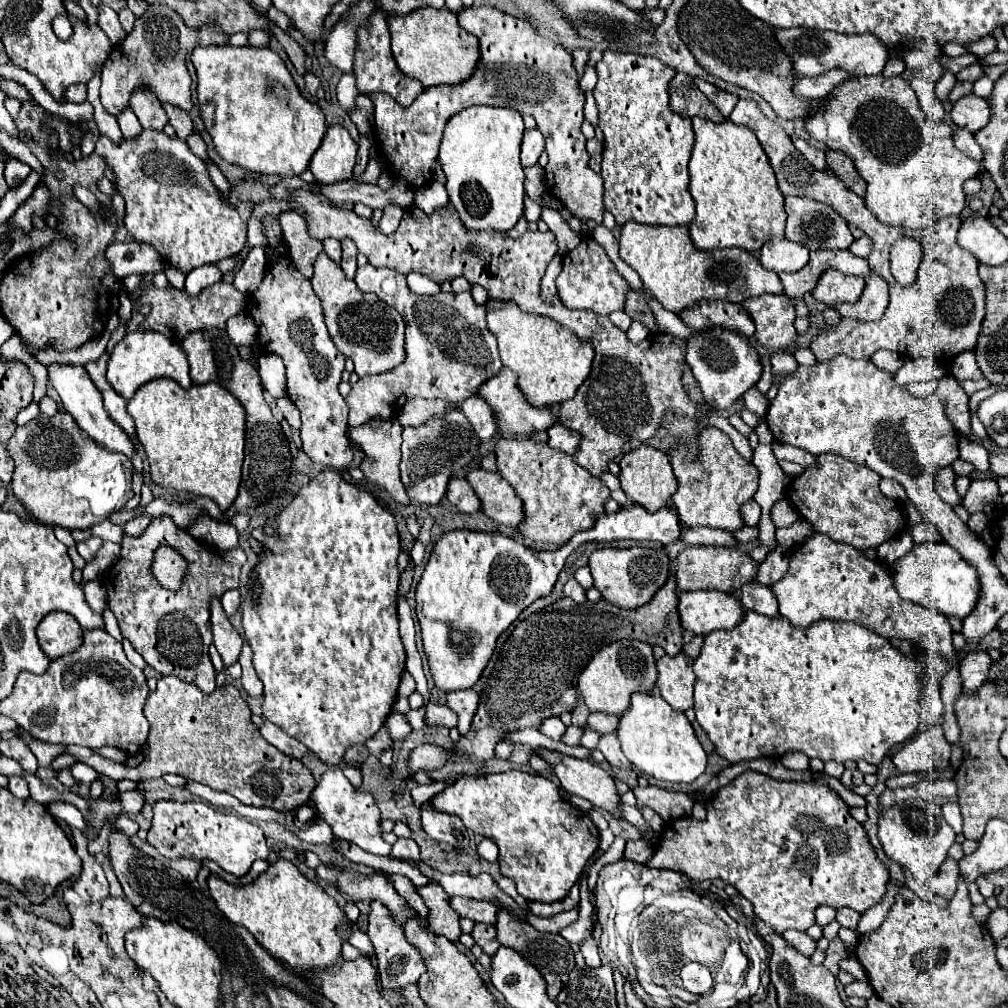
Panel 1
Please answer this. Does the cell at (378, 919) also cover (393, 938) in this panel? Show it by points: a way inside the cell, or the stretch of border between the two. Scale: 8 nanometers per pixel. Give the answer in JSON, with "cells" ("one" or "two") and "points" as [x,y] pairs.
{"cells":"one","points":[[389,924]]}

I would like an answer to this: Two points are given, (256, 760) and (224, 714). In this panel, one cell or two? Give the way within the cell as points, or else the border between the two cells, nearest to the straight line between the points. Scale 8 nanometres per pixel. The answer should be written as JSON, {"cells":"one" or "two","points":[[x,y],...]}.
{"cells":"one","points":[[235,743]]}

